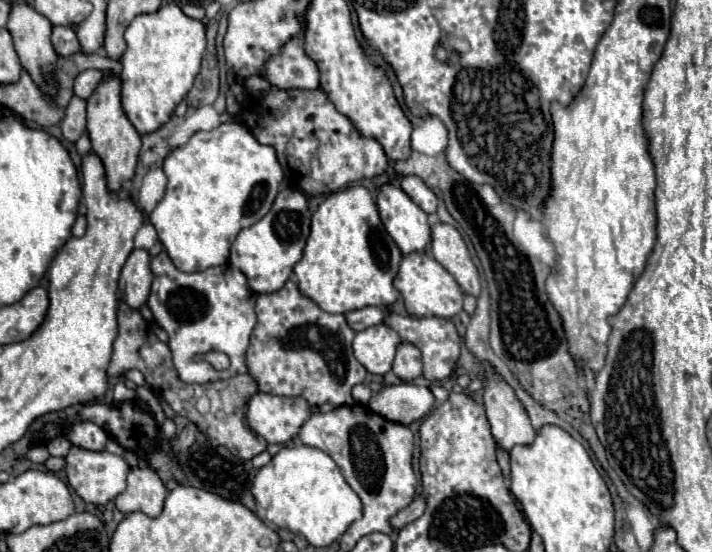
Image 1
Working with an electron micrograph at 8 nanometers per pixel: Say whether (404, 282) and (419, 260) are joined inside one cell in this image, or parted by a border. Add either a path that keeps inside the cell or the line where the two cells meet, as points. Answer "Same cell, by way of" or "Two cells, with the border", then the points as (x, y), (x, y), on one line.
Same cell, by way of (408, 269)

